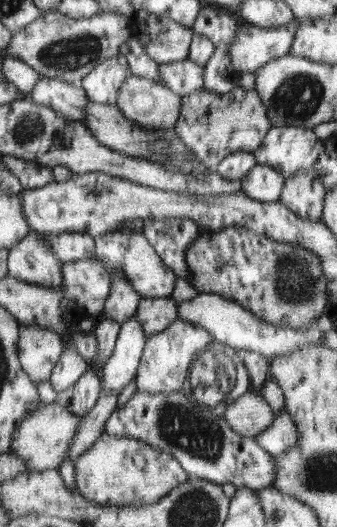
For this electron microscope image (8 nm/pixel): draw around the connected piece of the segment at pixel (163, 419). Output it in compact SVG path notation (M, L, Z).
M137 389L126 405L120 408L116 407L104 425L104 433L116 436L126 435L126 437L144 441L148 445L154 446L154 449L172 453L181 462L190 478L202 478L222 486L232 483L237 489L246 487L252 490L262 490L272 487L274 484L274 472L276 472L274 456L266 453L256 443L255 438L244 437L236 433L229 425L226 425L226 421L220 415L210 413L209 407L193 401L182 392L171 392L164 395Z

